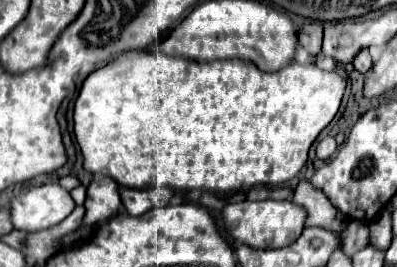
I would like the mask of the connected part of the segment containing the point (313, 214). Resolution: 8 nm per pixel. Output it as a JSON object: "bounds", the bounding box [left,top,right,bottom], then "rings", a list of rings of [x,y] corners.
{"bounds":[293,181,347,229],"rings":[[[301,181],[295,189],[293,201],[299,203],[307,211],[307,223],[305,227],[323,227],[323,229],[345,229],[347,217],[341,217],[339,211],[333,209],[333,205],[325,199],[325,195],[315,189],[309,181]]]}

